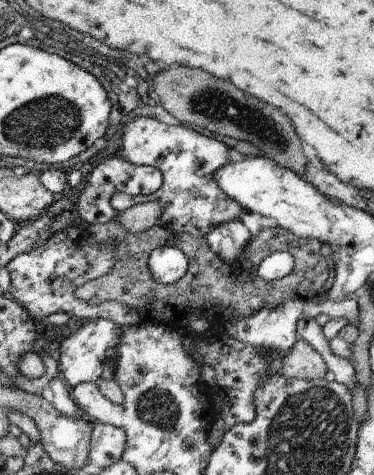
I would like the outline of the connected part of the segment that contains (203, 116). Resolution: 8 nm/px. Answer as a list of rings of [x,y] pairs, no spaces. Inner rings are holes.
[[[171,66],[161,70],[155,80],[155,94],[157,102],[165,108],[169,122],[191,124],[197,128],[207,128],[213,134],[231,136],[235,140],[243,140],[255,146],[255,152],[265,156],[267,160],[275,160],[279,166],[293,170],[295,174],[303,176],[307,166],[307,158],[301,152],[301,144],[295,138],[291,122],[275,108],[259,102],[253,96],[247,96],[231,82],[213,78],[201,70],[185,68],[185,66]]]

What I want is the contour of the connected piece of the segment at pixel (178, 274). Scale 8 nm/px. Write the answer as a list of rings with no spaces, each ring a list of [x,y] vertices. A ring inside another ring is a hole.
[[[159,246],[147,260],[149,272],[157,284],[173,284],[187,272],[187,258],[179,248]]]

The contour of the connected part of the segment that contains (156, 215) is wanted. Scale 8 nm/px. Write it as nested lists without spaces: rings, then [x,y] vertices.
[[[159,202],[135,204],[129,210],[115,214],[115,220],[121,226],[121,230],[125,230],[129,234],[147,232],[149,228],[153,228],[157,224],[159,218],[161,218],[161,204]]]

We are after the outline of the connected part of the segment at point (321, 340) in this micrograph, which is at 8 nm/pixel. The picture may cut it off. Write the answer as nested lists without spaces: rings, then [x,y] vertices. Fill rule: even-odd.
[[[301,318],[299,324],[297,324],[297,334],[301,336],[301,340],[309,342],[309,346],[313,346],[313,348],[323,356],[323,360],[327,362],[329,374],[331,374],[329,378],[331,378],[333,382],[337,382],[337,384],[347,386],[347,390],[353,392],[355,386],[357,386],[355,368],[353,368],[353,364],[351,364],[349,360],[337,358],[337,356],[331,352],[329,342],[325,340],[325,336],[323,336],[323,332],[321,332],[321,326],[319,326],[313,318],[309,318],[309,320]]]

